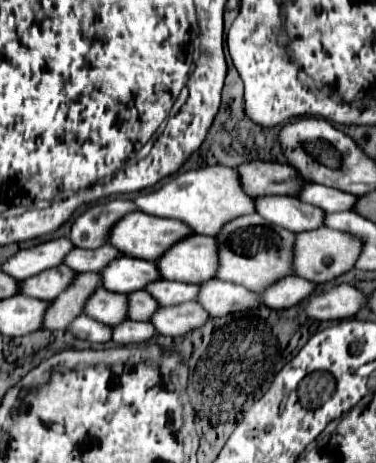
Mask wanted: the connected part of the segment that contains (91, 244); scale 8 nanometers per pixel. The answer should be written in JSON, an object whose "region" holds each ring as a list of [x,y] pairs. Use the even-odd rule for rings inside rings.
{"region":[[[124,199],[94,203],[72,223],[70,241],[82,249],[100,247],[106,243],[106,229],[110,229],[110,225],[118,221],[122,213],[130,213],[130,211],[136,211],[136,209],[134,205],[130,205],[130,201],[124,201]]]}

